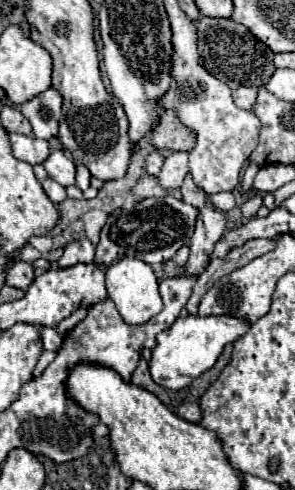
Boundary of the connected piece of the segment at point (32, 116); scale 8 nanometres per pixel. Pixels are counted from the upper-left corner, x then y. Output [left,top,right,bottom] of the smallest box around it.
[20,87,62,141]

